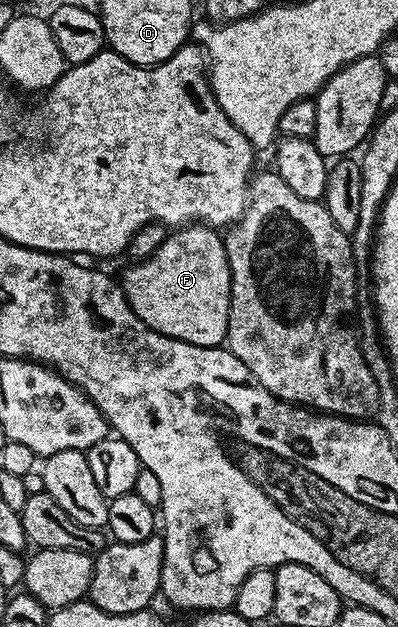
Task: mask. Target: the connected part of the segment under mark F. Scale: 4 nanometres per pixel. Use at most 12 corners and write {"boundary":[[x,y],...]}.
{"boundary":[[186,224],[123,277],[163,336],[221,346],[229,332],[222,235]]}

